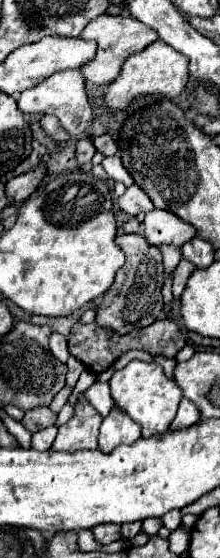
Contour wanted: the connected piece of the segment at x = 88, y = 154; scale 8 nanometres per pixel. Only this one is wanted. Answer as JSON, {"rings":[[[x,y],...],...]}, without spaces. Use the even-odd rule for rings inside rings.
{"rings":[[[90,138],[80,140],[78,146],[76,146],[76,160],[78,160],[78,164],[86,164],[86,162],[90,162],[92,156],[94,156],[94,152],[96,152],[96,148],[94,148],[94,144],[92,144]]]}

